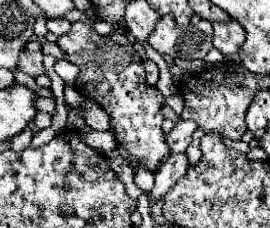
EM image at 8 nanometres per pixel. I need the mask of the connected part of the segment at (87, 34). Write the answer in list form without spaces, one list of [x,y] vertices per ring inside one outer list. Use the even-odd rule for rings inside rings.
[[[75,22],[57,44],[63,50],[65,60],[79,68],[75,88],[85,98],[95,100],[111,116],[111,130],[117,142],[139,160],[137,166],[145,166],[155,172],[159,162],[169,154],[161,130],[161,106],[165,106],[165,98],[157,88],[147,86],[143,62],[135,54],[135,48],[127,36],[119,32],[111,36],[99,36],[95,28],[87,26],[85,22]]]

